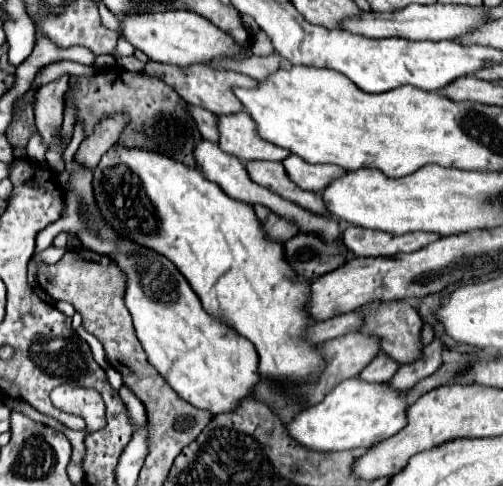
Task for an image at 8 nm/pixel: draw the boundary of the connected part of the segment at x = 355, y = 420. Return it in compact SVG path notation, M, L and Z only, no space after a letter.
M357 378L343 380L335 386L323 402L301 410L289 424L289 436L307 450L313 452L341 452L353 448L371 448L377 442L391 438L401 428L405 428L407 402L403 392L387 390L385 384L359 382Z

